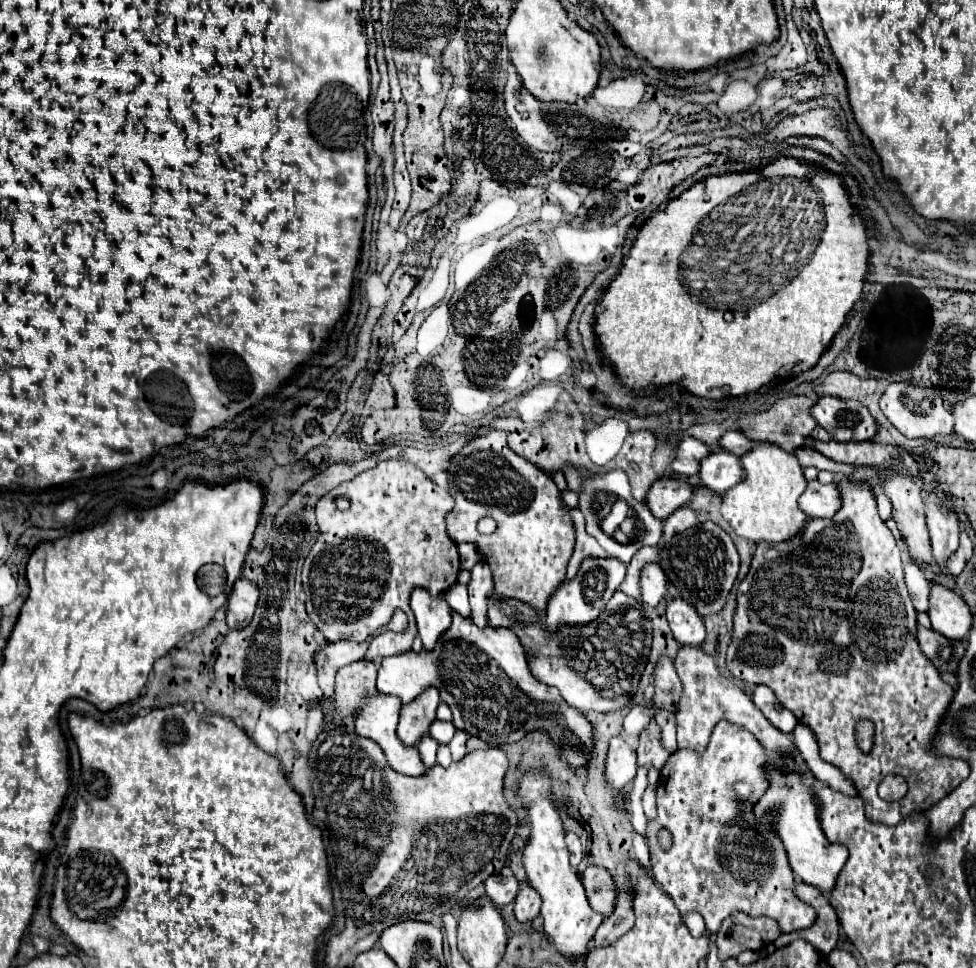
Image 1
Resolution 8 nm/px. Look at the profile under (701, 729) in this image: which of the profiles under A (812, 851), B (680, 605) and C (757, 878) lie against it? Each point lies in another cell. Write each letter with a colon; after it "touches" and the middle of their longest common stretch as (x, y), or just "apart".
A: touches (782, 750)
B: touches (690, 645)
C: touches (732, 723)

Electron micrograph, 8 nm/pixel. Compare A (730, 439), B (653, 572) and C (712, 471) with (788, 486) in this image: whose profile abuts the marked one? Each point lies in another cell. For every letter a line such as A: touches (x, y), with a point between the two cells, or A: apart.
A: touches (749, 449)
B: apart
C: touches (740, 480)

